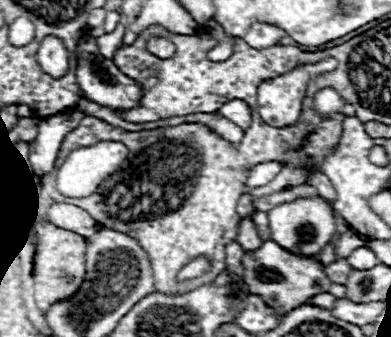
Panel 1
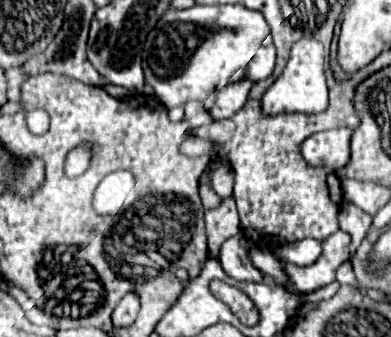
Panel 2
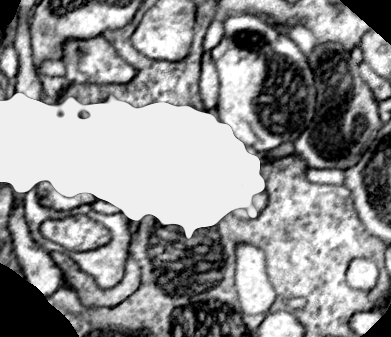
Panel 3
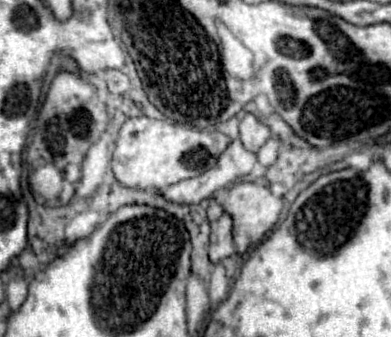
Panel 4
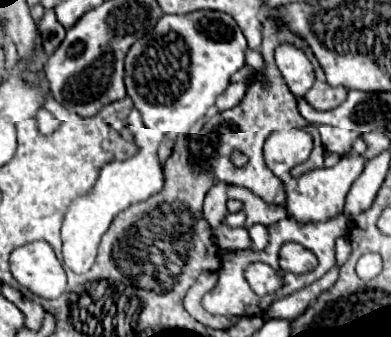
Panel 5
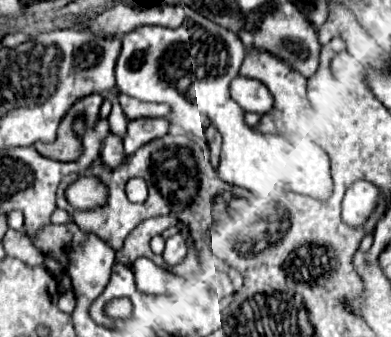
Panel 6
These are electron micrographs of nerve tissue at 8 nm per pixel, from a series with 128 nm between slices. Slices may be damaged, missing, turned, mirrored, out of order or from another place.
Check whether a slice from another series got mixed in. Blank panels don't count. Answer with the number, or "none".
4

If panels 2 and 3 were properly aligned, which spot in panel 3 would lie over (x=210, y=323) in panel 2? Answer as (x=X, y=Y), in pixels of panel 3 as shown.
(x=81, y=266)

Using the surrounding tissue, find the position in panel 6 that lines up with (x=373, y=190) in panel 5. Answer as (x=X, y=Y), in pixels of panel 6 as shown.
(x=18, y=258)

